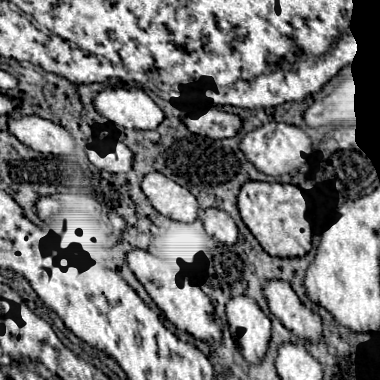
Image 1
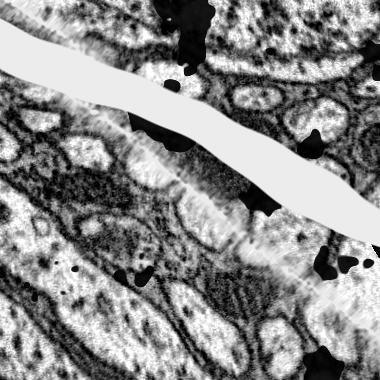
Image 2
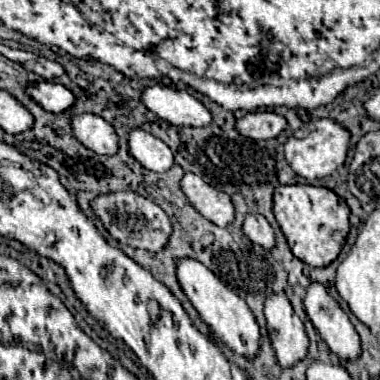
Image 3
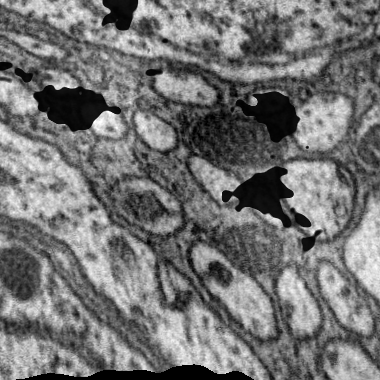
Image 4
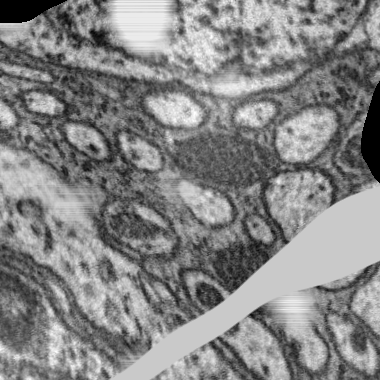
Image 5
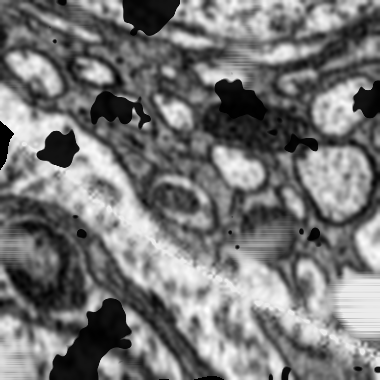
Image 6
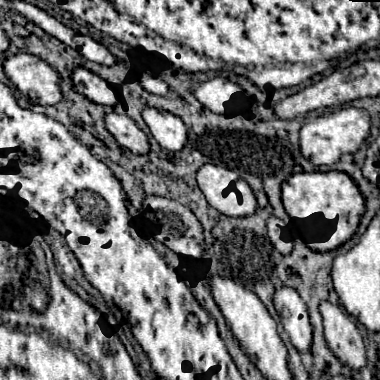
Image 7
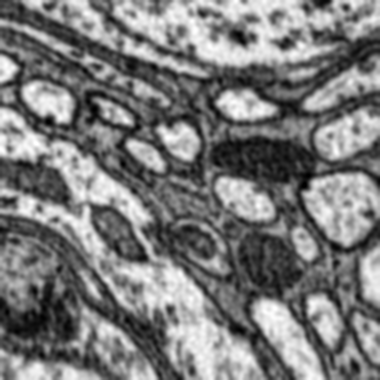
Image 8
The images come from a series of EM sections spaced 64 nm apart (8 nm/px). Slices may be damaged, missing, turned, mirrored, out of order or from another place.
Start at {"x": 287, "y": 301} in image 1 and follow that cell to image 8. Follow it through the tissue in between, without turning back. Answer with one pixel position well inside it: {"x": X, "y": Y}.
{"x": 374, "y": 341}

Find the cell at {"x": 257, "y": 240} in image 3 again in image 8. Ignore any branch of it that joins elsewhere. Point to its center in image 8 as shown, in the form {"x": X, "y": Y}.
{"x": 307, "y": 249}

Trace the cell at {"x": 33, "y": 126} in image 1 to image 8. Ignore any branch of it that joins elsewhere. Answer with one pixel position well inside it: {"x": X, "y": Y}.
{"x": 147, "y": 155}

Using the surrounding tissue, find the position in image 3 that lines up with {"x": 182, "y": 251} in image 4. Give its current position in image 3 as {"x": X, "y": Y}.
{"x": 178, "y": 270}

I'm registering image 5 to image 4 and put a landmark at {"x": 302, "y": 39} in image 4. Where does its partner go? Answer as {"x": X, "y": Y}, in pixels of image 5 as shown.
{"x": 277, "y": 55}

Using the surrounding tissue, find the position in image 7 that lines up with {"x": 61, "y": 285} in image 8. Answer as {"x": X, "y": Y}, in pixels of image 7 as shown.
{"x": 41, "y": 260}

